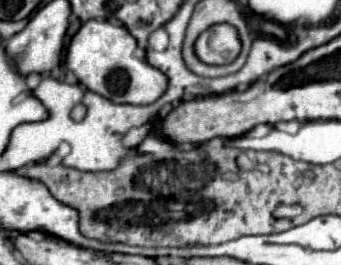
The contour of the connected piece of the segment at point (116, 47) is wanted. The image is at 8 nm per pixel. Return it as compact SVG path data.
M90 19L80 27L68 45L66 67L74 71L86 89L110 99L112 103L148 105L168 87L168 79L162 71L136 57L136 39L126 31L126 27L112 25L110 21Z

